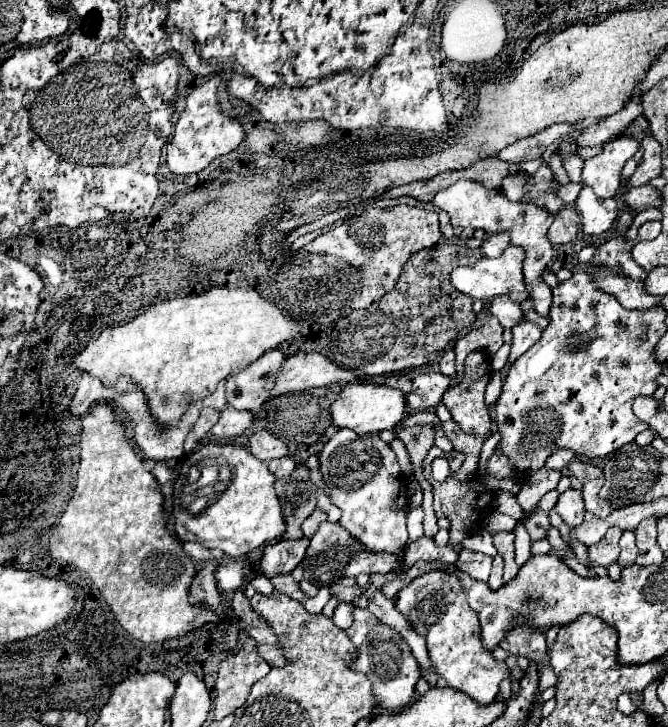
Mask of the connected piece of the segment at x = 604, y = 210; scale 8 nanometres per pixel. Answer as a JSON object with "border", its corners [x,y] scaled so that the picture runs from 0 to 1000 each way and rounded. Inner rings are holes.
{"border":[[[871,257],[859,287],[871,298],[871,318],[877,323],[901,323],[904,318],[916,315],[919,301],[925,298],[928,282],[922,274],[898,274],[886,265],[883,257]]]}

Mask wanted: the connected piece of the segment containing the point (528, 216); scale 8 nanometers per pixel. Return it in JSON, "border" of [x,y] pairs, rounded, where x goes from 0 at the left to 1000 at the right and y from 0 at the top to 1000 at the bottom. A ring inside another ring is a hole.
{"border":[[[683,249],[668,263],[659,263],[650,271],[647,279],[653,285],[665,287],[674,296],[674,304],[677,304],[680,315],[707,312],[707,315],[725,315],[728,320],[754,320],[754,318],[760,318],[763,320],[763,334],[781,340],[784,348],[787,348],[781,373],[784,373],[787,400],[790,400],[790,409],[799,420],[799,428],[808,436],[820,433],[826,409],[823,409],[823,395],[817,389],[811,389],[808,376],[820,367],[820,362],[829,351],[826,337],[817,329],[817,318],[826,309],[829,298],[820,296],[817,287],[799,285],[799,282],[790,282],[790,279],[766,279],[751,268],[749,260],[728,260],[722,252],[713,252],[713,249]]]}

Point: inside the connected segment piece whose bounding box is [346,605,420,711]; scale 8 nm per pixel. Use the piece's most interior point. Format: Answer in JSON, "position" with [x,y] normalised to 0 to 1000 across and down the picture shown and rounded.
{"position":[575,905]}

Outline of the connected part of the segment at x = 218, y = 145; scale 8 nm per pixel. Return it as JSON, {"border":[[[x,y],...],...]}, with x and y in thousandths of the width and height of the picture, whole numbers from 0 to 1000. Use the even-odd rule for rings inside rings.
{"border":[[[317,106],[314,111],[293,120],[278,133],[281,142],[269,155],[266,169],[260,172],[260,186],[251,197],[251,210],[249,210],[249,227],[260,241],[284,241],[302,235],[317,219],[353,205],[365,188],[359,169],[332,158],[332,150],[323,139],[326,117],[329,117],[329,106]]]}

